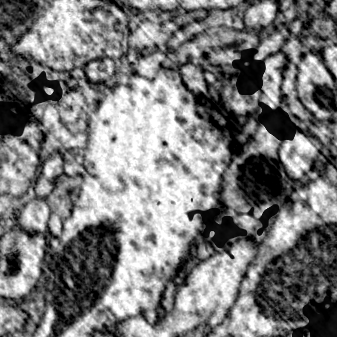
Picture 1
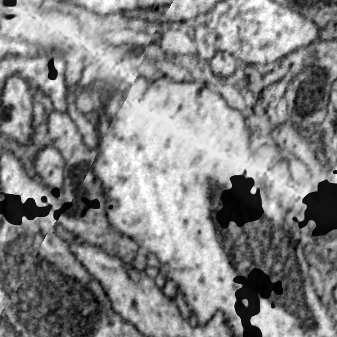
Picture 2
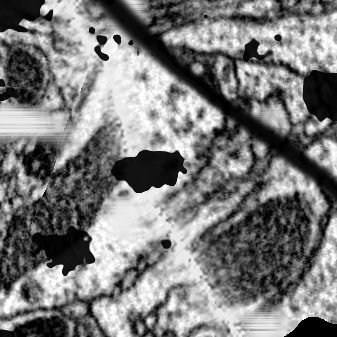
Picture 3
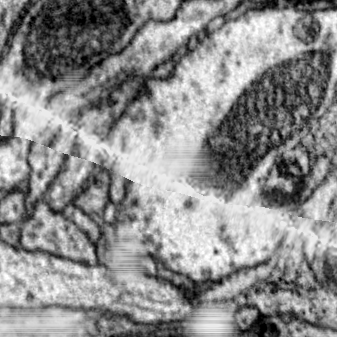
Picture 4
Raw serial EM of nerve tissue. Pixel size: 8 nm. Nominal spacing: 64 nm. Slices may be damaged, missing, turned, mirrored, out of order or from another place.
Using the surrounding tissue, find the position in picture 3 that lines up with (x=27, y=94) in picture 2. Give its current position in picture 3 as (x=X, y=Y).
(x=269, y=99)

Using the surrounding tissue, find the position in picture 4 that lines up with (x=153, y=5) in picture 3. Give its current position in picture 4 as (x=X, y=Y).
(x=171, y=326)

